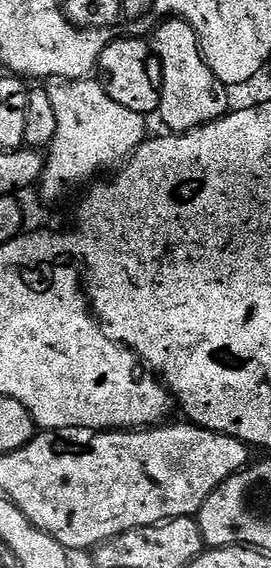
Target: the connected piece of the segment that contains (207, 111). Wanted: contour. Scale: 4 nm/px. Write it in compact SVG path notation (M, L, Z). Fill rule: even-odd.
M164 19L159 22L160 25L153 31L150 36L150 53L153 58L160 60L160 73L164 78L159 78L158 88L160 90L160 108L158 117L164 120L164 125L169 134L189 133L198 127L208 125L212 121L216 121L219 117L225 117L230 111L228 105L229 86L222 83L222 79L218 79L218 75L214 75L214 71L210 71L210 67L204 58L204 50L200 48L200 40L194 31L194 27L190 27L188 21L179 19Z

